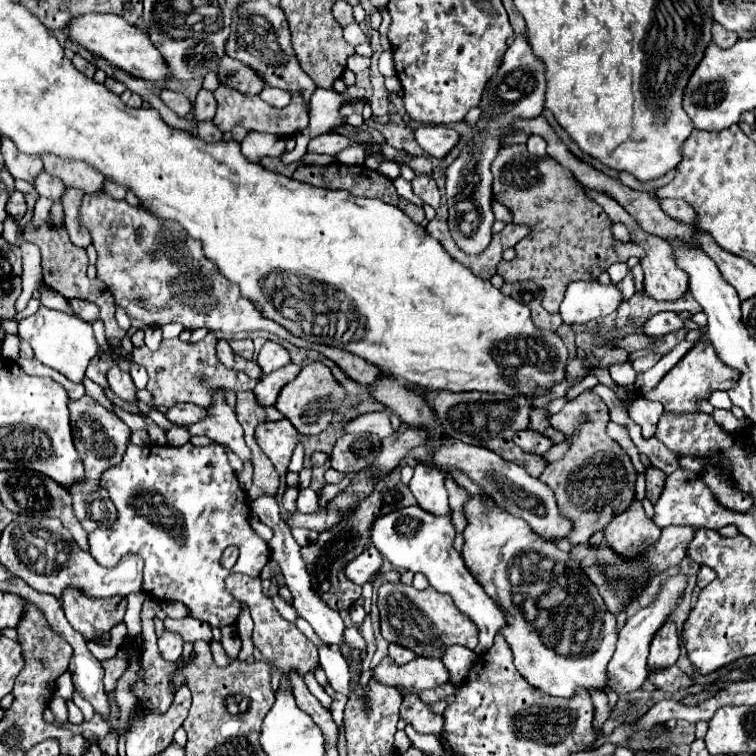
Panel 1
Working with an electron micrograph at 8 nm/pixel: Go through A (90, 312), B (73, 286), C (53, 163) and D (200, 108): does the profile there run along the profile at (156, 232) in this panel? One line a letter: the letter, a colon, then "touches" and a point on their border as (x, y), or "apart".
A: apart
B: touches (109, 290)
C: touches (93, 193)
D: apart

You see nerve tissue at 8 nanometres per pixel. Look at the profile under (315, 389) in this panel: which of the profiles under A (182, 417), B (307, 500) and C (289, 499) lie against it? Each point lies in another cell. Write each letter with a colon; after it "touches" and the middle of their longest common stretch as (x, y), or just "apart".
A: apart
B: apart
C: apart

